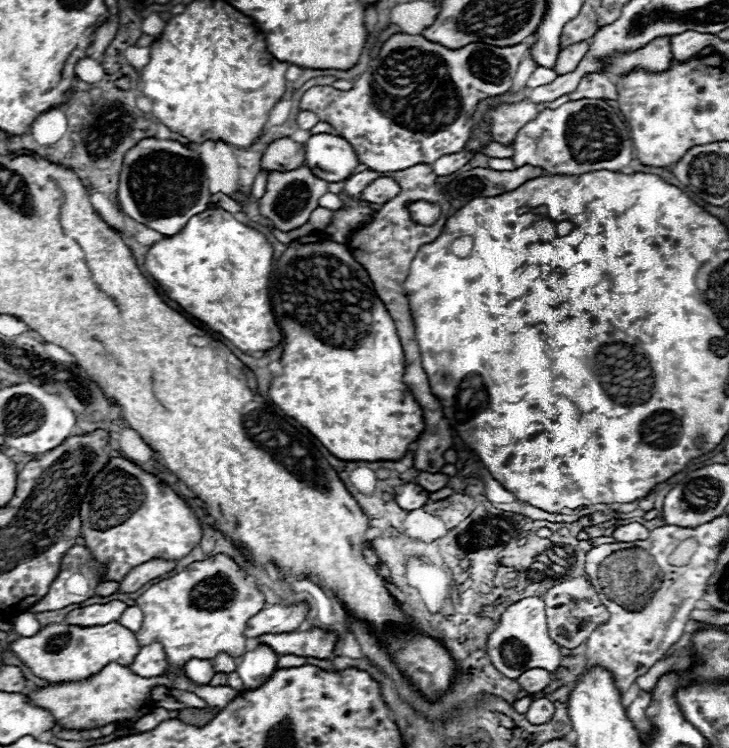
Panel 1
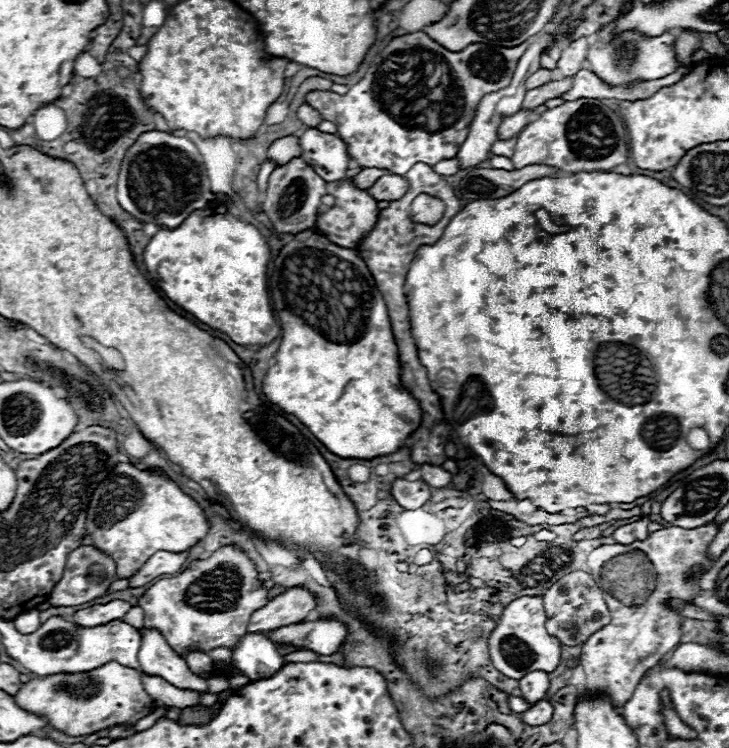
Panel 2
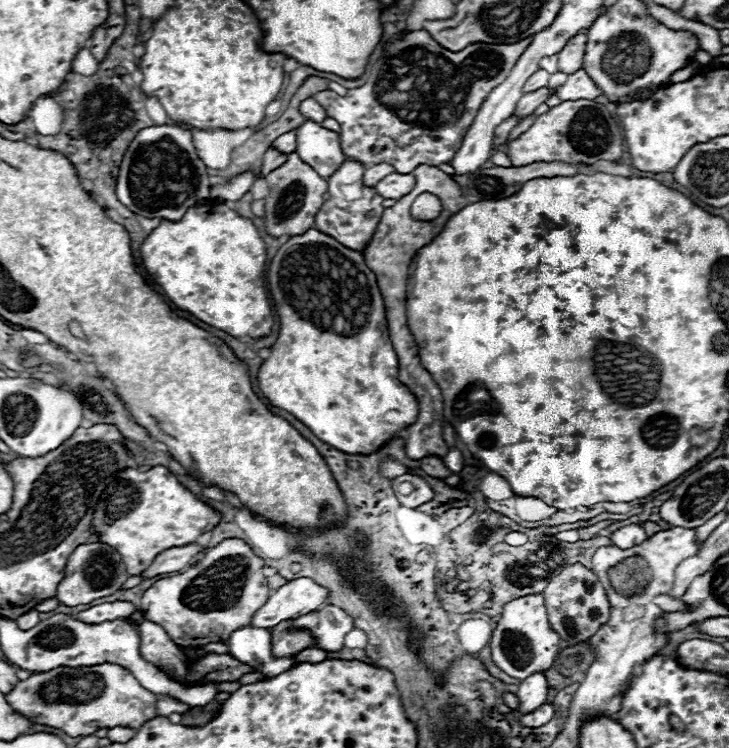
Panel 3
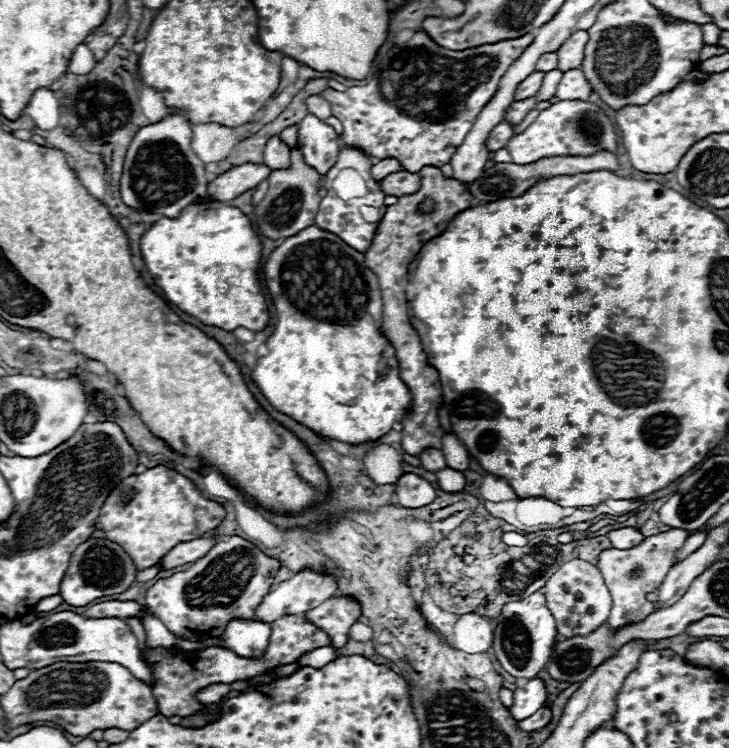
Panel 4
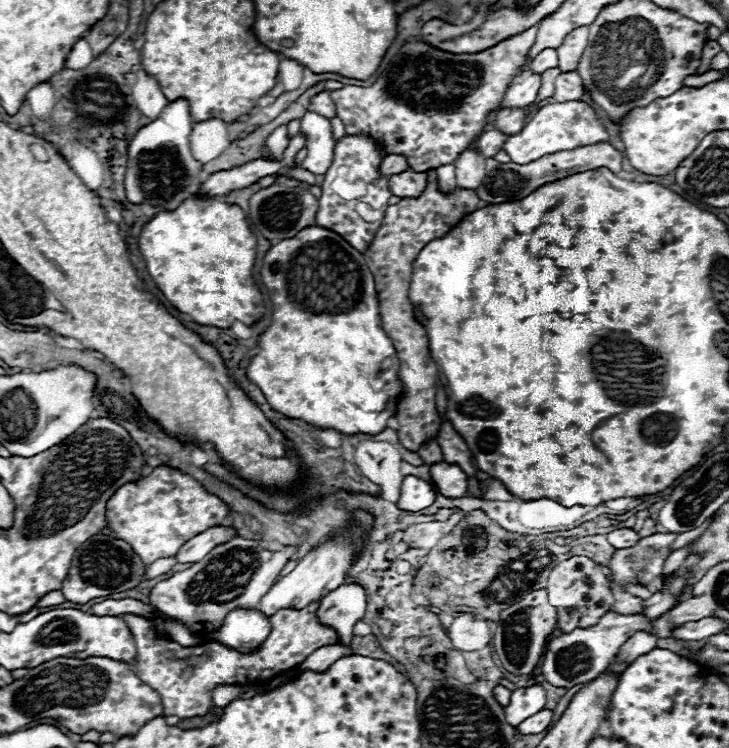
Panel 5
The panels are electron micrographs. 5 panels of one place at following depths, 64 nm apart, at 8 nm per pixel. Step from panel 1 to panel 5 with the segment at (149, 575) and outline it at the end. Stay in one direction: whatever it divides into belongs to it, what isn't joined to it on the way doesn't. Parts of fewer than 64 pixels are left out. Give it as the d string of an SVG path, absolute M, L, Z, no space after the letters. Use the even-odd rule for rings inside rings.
M212 526L200 534L196 534L196 538L188 540L180 552L176 554L178 562L198 562L200 558L204 558L212 548L216 548L218 544L224 544L232 538L236 538L236 530L230 526Z

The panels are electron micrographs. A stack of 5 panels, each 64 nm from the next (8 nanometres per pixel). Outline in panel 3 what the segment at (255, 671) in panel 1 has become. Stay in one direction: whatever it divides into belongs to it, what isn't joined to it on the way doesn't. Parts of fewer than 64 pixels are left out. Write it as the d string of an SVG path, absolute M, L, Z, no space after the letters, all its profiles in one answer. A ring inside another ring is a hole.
M244 626L240 630L234 630L230 634L226 646L236 660L240 660L252 668L258 668L256 672L260 672L268 678L274 678L276 674L282 674L284 670L290 670L292 666L296 666L296 662L292 658L272 658L270 630L264 630L264 628Z

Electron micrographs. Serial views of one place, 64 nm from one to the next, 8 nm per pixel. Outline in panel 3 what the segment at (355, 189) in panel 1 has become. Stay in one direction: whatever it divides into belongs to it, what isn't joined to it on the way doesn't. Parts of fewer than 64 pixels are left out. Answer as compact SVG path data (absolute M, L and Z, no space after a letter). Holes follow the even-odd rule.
M386 162L376 164L376 166L372 166L372 168L368 168L368 170L364 172L364 184L376 186L376 182L380 182L384 176L388 176L388 174L392 174L392 172L394 172L394 166L392 166L392 164L386 164Z

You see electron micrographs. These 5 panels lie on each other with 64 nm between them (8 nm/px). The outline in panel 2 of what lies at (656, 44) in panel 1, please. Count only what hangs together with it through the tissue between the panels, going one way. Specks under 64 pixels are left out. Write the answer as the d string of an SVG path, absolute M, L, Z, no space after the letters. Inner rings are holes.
M616 20L600 26L596 32L596 40L590 44L586 62L590 70L610 86L628 86L634 82L646 82L646 80L658 80L668 74L672 74L680 64L676 58L674 42L676 36L670 32L664 32L660 36L642 36L636 30L624 30L618 36L614 36Z

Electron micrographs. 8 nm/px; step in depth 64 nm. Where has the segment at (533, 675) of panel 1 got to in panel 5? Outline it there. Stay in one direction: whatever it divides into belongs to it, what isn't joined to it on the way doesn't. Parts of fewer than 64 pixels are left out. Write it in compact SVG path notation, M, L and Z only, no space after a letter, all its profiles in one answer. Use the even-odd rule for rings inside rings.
M540 684L530 688L516 688L510 696L510 704L504 708L510 726L518 726L524 718L540 712L546 704L546 692Z

